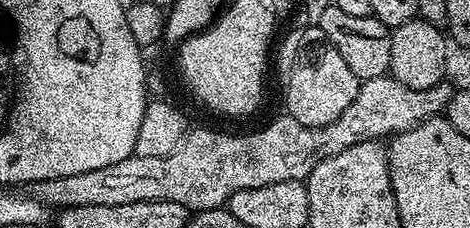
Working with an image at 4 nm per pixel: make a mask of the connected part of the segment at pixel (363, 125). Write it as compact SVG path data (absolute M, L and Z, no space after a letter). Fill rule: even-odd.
M391 74L364 81L357 92L355 102L322 128L308 128L295 122L287 114L270 122L258 132L246 136L232 136L229 132L216 132L213 128L197 128L188 133L173 152L163 157L141 157L139 155L123 158L112 166L102 166L100 170L86 170L84 174L67 174L67 178L47 178L43 182L28 185L28 195L45 205L49 210L60 210L71 206L124 206L127 202L179 202L179 206L190 210L204 210L228 205L229 199L239 190L255 190L259 186L271 186L275 182L304 181L327 158L359 146L359 142L381 140L399 132L406 132L419 126L432 116L442 115L447 102L453 97L454 89L442 82L428 90L411 90L403 86Z

